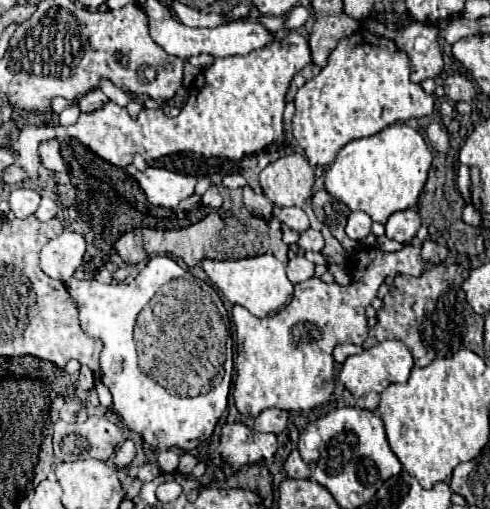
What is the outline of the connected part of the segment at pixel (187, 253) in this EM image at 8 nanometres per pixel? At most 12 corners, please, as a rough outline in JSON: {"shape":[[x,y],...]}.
{"shape":[[246,212],[208,214],[180,230],[136,228],[114,244],[129,265],[171,254],[188,266],[272,254],[285,267],[280,230]]}

